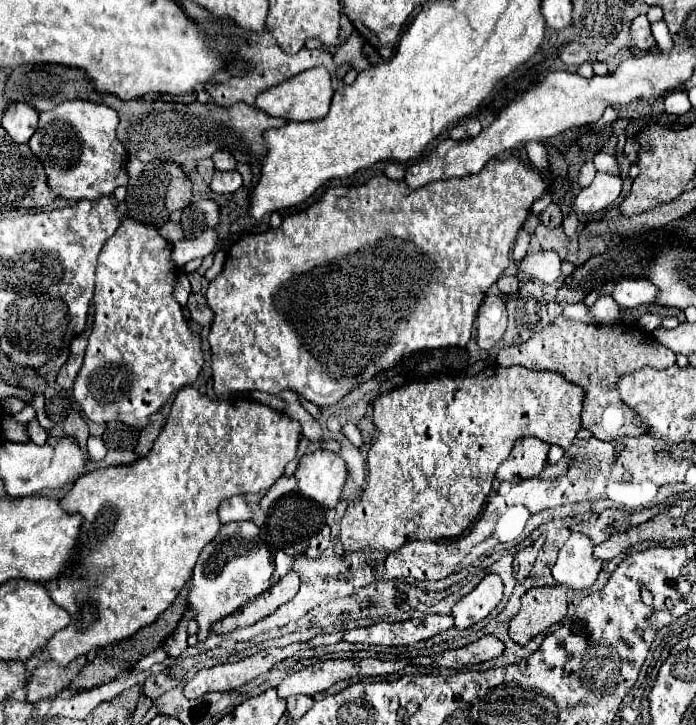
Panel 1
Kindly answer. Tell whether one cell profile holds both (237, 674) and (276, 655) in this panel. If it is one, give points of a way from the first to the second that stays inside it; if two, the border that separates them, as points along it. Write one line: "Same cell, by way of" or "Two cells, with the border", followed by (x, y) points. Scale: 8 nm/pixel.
Same cell, by way of (257, 664)

